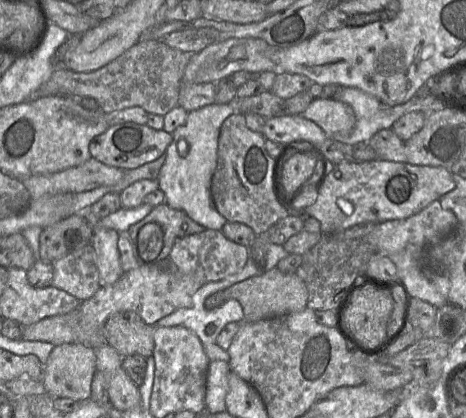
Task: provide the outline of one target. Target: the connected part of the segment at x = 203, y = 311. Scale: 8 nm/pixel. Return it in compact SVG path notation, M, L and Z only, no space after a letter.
M269 244L267 246L265 262L263 266L258 265L251 257L247 261L244 268L234 275L228 276L223 280L216 282L209 282L204 284L192 297L192 305L187 308L181 308L173 313L163 317L157 322L157 326L160 327L185 327L191 330L195 335L199 337L203 346L209 344L216 344L217 337L221 330L229 323L232 322L243 322L244 313L241 304L235 299L228 299L221 305L214 309L206 308L206 301L211 296L220 293L235 284L244 281L250 277L261 275L264 272L277 266L277 263L284 258L288 253L285 248L278 244Z

